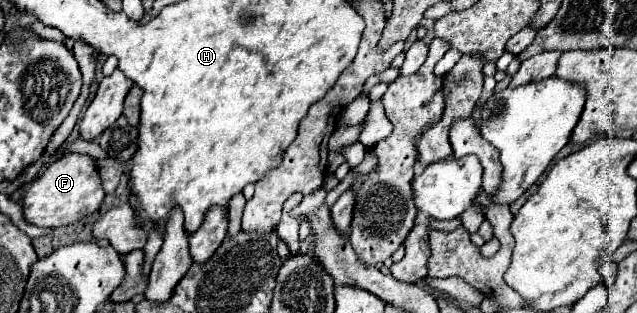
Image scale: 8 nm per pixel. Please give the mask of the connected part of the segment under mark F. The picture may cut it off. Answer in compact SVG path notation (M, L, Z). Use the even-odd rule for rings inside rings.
M67 153L61 159L49 163L49 167L33 181L31 189L23 199L23 213L29 223L53 229L59 225L81 221L83 217L95 213L103 199L105 191L101 187L97 161L91 155Z

